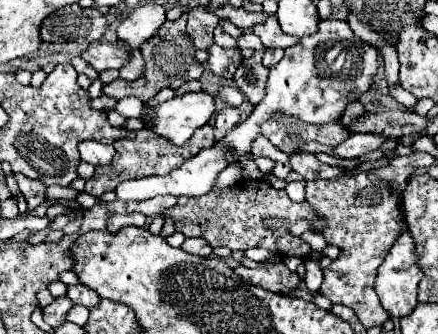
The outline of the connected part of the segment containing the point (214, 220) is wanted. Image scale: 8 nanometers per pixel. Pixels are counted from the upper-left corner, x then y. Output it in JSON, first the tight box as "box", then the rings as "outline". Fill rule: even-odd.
{"box":[163,180,325,258],"outline":[[[245,180],[235,186],[209,192],[205,196],[193,198],[177,198],[177,204],[171,210],[163,212],[165,218],[175,220],[175,230],[185,236],[205,238],[209,246],[227,246],[231,250],[247,250],[255,246],[263,246],[271,252],[279,252],[283,256],[297,256],[305,258],[309,254],[309,244],[301,238],[289,234],[289,226],[293,220],[307,218],[315,222],[315,230],[321,232],[325,220],[321,214],[309,206],[309,202],[293,202],[285,190],[273,188],[265,180]],[[215,198],[215,202],[213,202]]]}

